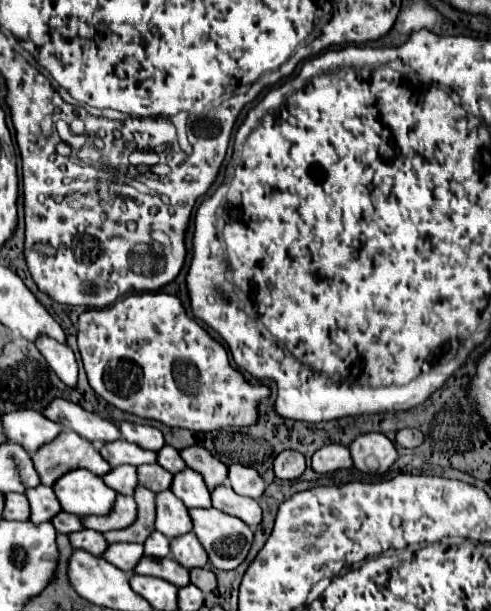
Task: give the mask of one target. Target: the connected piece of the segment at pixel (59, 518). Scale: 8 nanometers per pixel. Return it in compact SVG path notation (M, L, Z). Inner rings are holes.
M58 512L52 520L54 528L60 532L60 534L68 534L68 532L76 532L76 530L82 530L82 522L78 516L72 516L68 512Z

